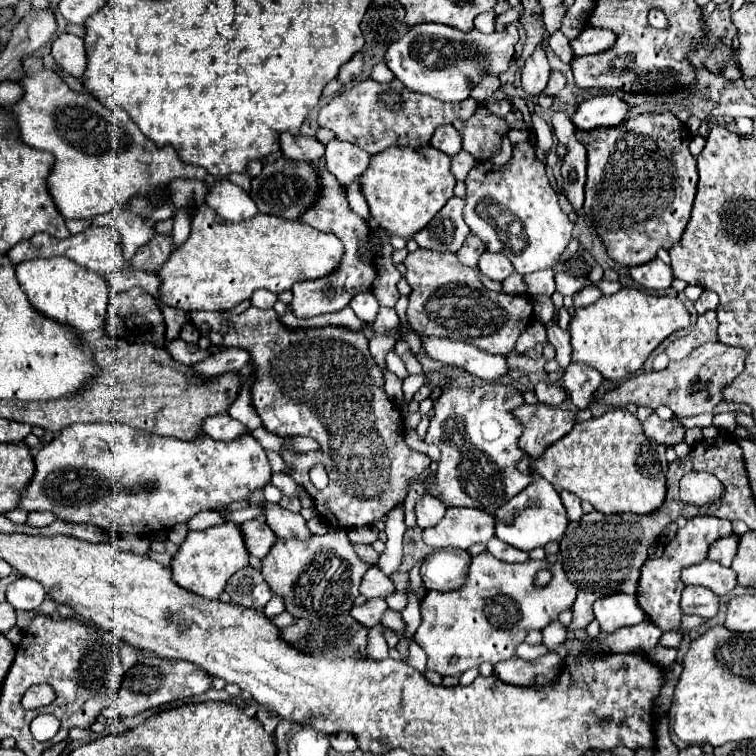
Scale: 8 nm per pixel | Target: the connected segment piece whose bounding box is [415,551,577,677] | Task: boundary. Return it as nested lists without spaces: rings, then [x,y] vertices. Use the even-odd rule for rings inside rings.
[[[479,553],[473,557],[467,573],[465,585],[461,585],[455,591],[427,591],[421,599],[421,615],[423,621],[415,633],[415,643],[425,651],[427,655],[427,669],[439,673],[441,677],[453,675],[461,677],[467,669],[479,667],[481,663],[489,661],[491,665],[499,661],[507,661],[515,655],[515,647],[523,643],[527,633],[531,631],[543,631],[551,621],[559,619],[559,613],[573,607],[577,599],[577,589],[573,583],[569,583],[561,561],[547,563],[547,561],[525,561],[525,563],[505,563],[491,553]],[[539,569],[549,569],[553,573],[553,579],[547,587],[537,589],[533,587],[533,577]],[[451,657],[457,657],[459,661],[455,665],[449,663]]]

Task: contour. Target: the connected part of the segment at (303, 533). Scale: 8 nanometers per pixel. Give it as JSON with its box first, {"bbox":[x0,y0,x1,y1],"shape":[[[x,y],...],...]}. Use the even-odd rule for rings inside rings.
{"bbox":[259,501,311,539],"shape":[[[269,501],[259,505],[263,509],[263,515],[267,517],[267,525],[271,527],[271,531],[281,537],[281,539],[309,539],[311,533],[305,527],[305,519],[299,513],[291,513],[281,509],[279,505],[273,505]]]}

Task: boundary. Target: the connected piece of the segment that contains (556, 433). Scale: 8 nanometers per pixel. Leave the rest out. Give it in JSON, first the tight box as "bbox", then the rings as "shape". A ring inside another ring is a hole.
{"bbox":[517,403,575,455],"shape":[[[543,403],[521,405],[517,409],[517,419],[525,423],[525,435],[521,437],[521,449],[529,455],[541,455],[541,451],[567,435],[575,425],[573,411],[561,411]]]}

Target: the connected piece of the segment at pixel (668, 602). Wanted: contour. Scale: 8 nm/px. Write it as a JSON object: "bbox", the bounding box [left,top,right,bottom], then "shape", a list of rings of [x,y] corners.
{"bbox":[637,515,733,631],"shape":[[[697,515],[687,521],[683,529],[677,531],[677,537],[665,547],[665,553],[659,559],[651,559],[641,567],[641,583],[637,589],[637,601],[643,609],[643,613],[649,617],[649,621],[659,627],[661,631],[681,631],[681,591],[683,591],[683,581],[681,581],[681,571],[683,567],[691,567],[697,563],[703,563],[707,559],[709,547],[723,537],[733,535],[731,521],[719,519],[719,517],[703,517]]]}

